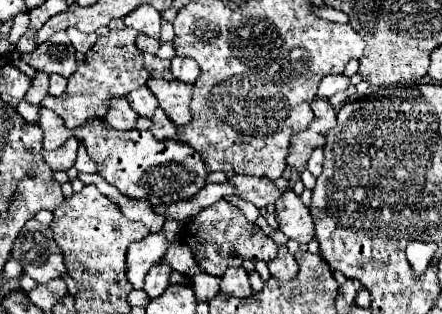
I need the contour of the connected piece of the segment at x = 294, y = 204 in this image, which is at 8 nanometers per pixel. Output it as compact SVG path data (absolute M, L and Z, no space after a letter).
M292 190L282 192L282 196L276 200L274 206L280 232L284 232L288 238L300 244L308 244L314 238L314 222L310 210Z

